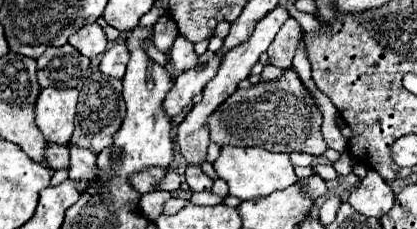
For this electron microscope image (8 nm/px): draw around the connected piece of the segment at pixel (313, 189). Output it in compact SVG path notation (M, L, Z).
M314 173L314 175L306 177L306 179L300 179L298 183L300 183L300 187L302 187L302 193L304 193L306 197L310 197L312 201L316 201L316 199L320 199L320 197L324 197L324 195L328 193L326 183L324 183L324 179L322 179L318 173Z

